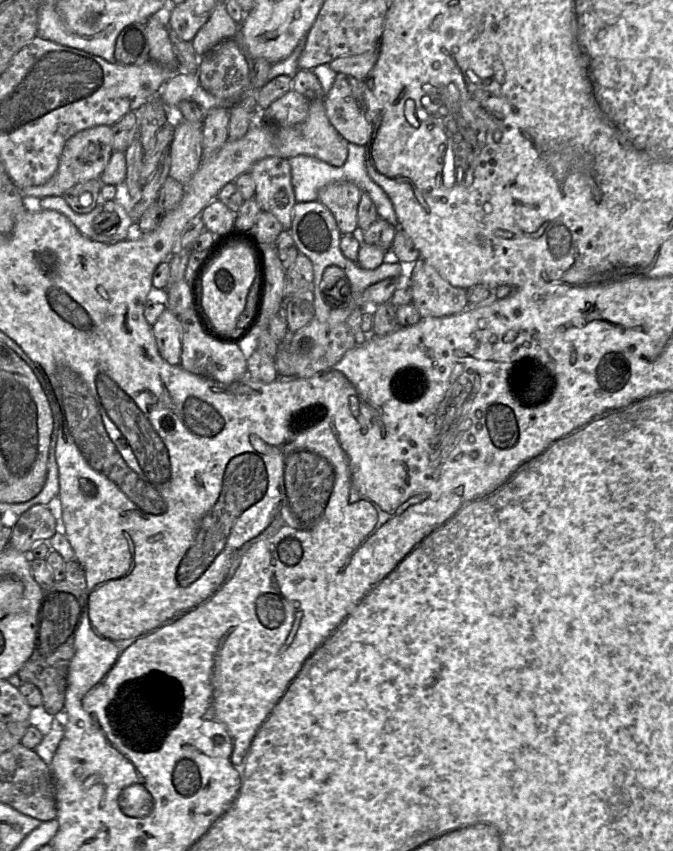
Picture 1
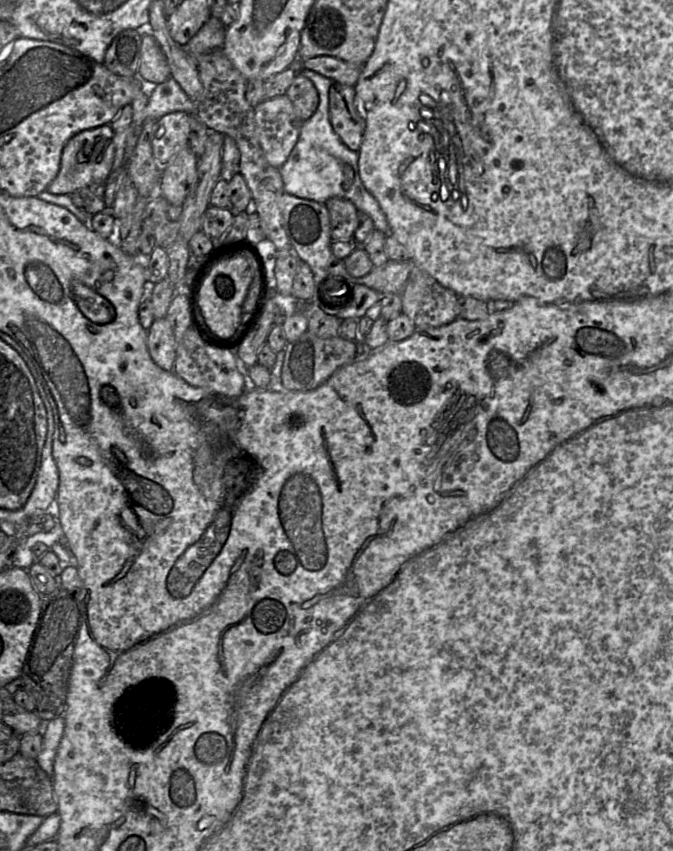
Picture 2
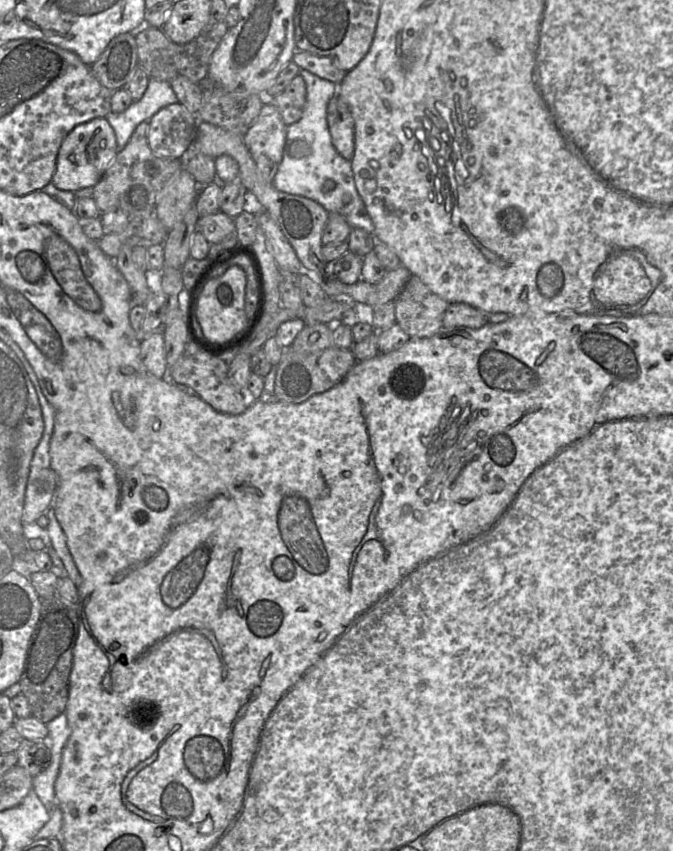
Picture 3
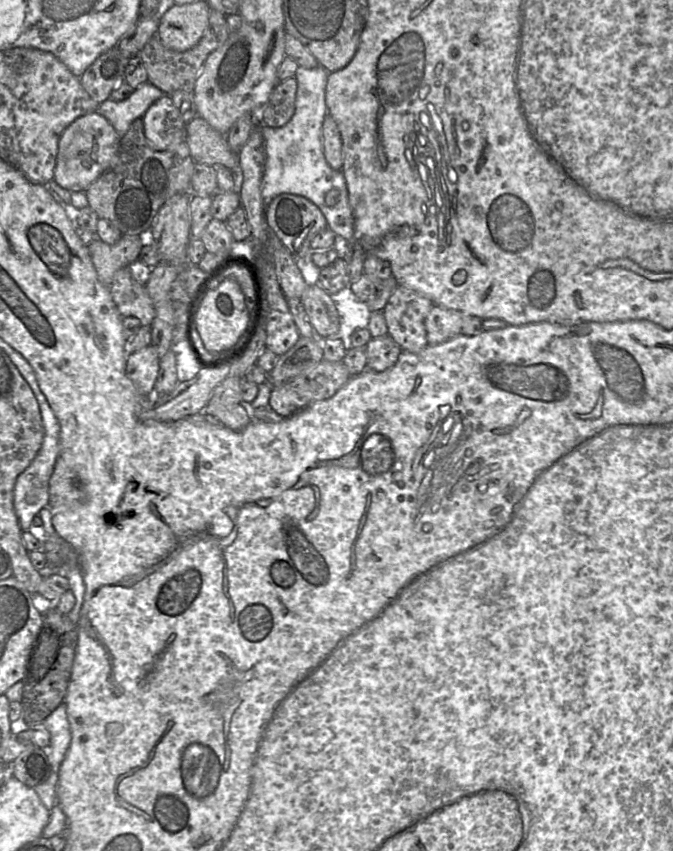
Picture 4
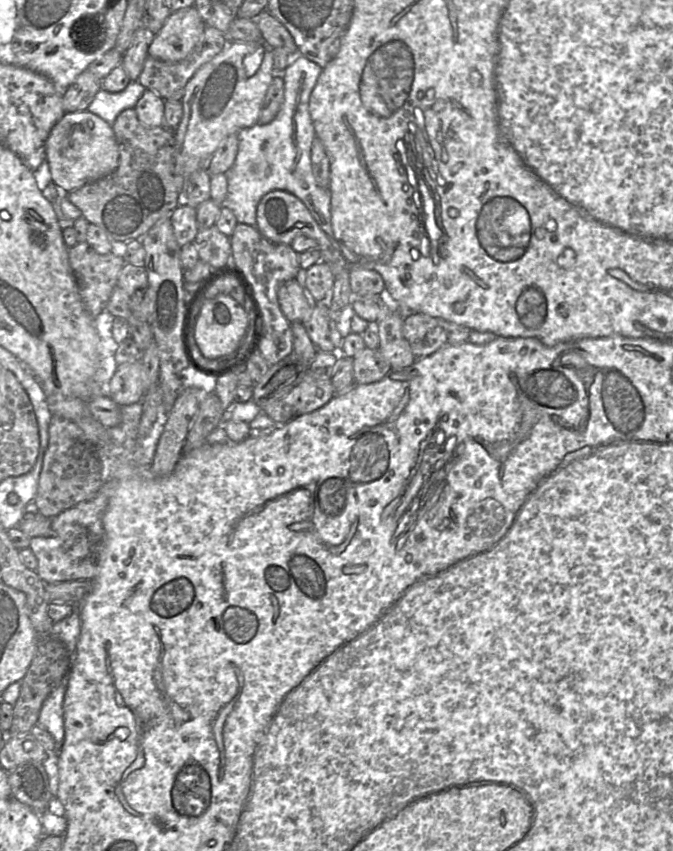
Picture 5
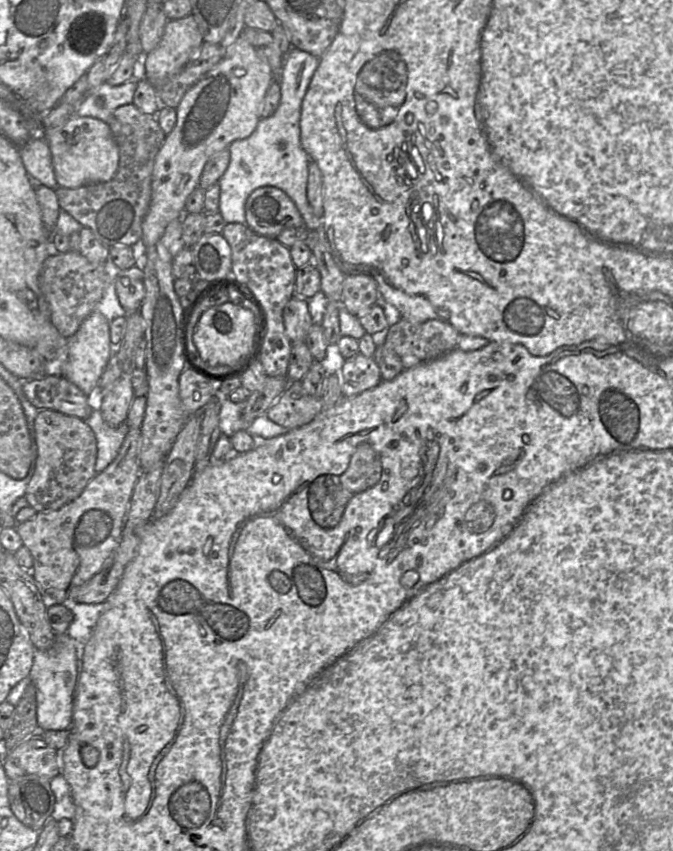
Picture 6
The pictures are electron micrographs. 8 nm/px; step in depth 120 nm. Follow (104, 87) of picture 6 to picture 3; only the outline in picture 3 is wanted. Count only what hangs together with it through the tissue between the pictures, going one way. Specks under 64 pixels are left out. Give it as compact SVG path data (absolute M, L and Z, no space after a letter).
M150 78L143 97L133 102L124 112L110 112L105 118L113 128L117 141L117 151L128 143L136 127L154 116L160 109L178 103L178 98L170 82Z

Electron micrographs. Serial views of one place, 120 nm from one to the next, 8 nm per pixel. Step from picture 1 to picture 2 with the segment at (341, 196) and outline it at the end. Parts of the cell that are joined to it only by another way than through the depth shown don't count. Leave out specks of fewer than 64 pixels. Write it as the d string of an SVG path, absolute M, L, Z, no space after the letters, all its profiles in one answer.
M331 198L326 203L330 214L332 241L353 238L358 225L358 210L349 200Z

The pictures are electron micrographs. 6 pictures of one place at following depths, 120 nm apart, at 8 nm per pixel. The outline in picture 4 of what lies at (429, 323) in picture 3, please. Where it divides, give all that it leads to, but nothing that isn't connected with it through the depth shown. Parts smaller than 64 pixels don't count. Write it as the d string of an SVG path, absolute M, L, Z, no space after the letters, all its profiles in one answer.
M398 286L389 298L382 313L385 317L387 334L400 346L401 351L418 353L427 346L425 319L434 303L424 295L404 286Z

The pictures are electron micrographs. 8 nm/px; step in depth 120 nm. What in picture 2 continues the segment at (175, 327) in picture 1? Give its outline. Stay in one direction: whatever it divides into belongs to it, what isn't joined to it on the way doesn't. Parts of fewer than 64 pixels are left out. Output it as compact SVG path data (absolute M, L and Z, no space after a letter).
M166 318L155 319L147 330L147 346L153 362L162 370L173 371L177 340Z

